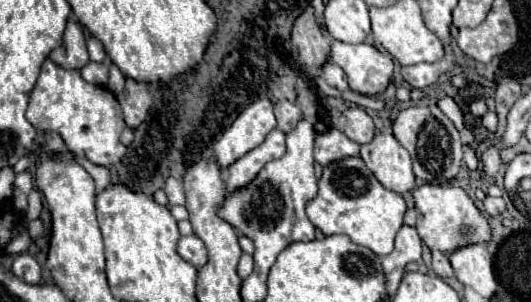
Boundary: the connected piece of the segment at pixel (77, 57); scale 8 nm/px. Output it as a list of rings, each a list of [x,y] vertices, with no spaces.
[[[72,19],[68,21],[62,37],[62,45],[50,53],[50,59],[68,69],[82,69],[90,61],[86,51],[86,37],[80,23]]]

